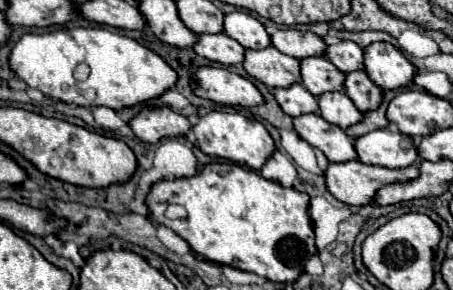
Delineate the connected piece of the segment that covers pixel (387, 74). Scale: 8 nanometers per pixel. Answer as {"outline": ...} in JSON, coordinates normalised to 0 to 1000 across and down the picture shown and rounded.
{"outline":[[[830,145],[804,166],[808,255],[843,310],[879,310],[909,290],[923,234],[892,193],[892,179],[865,152]]]}

